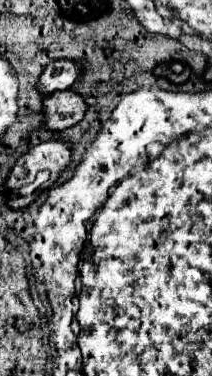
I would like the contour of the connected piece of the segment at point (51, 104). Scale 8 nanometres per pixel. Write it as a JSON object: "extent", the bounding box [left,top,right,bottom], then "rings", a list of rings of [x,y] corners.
{"extent":[43,89,87,131],"rings":[[[71,89],[55,91],[47,99],[43,99],[43,121],[49,131],[63,131],[73,127],[83,119],[85,111],[87,105],[83,97]]]}

